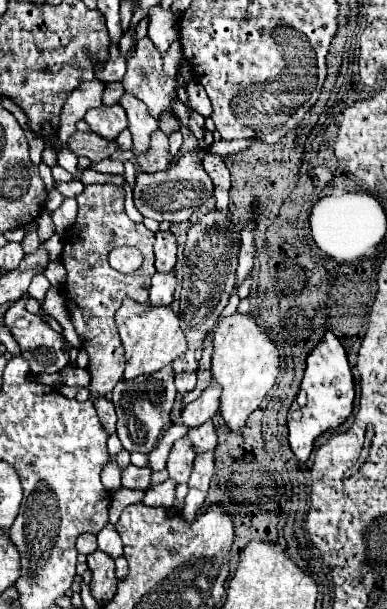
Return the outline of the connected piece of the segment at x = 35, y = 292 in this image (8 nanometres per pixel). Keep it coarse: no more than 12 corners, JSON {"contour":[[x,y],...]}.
{"contour":[[39,274],[34,276],[27,290],[41,307],[47,290],[48,279]]}

